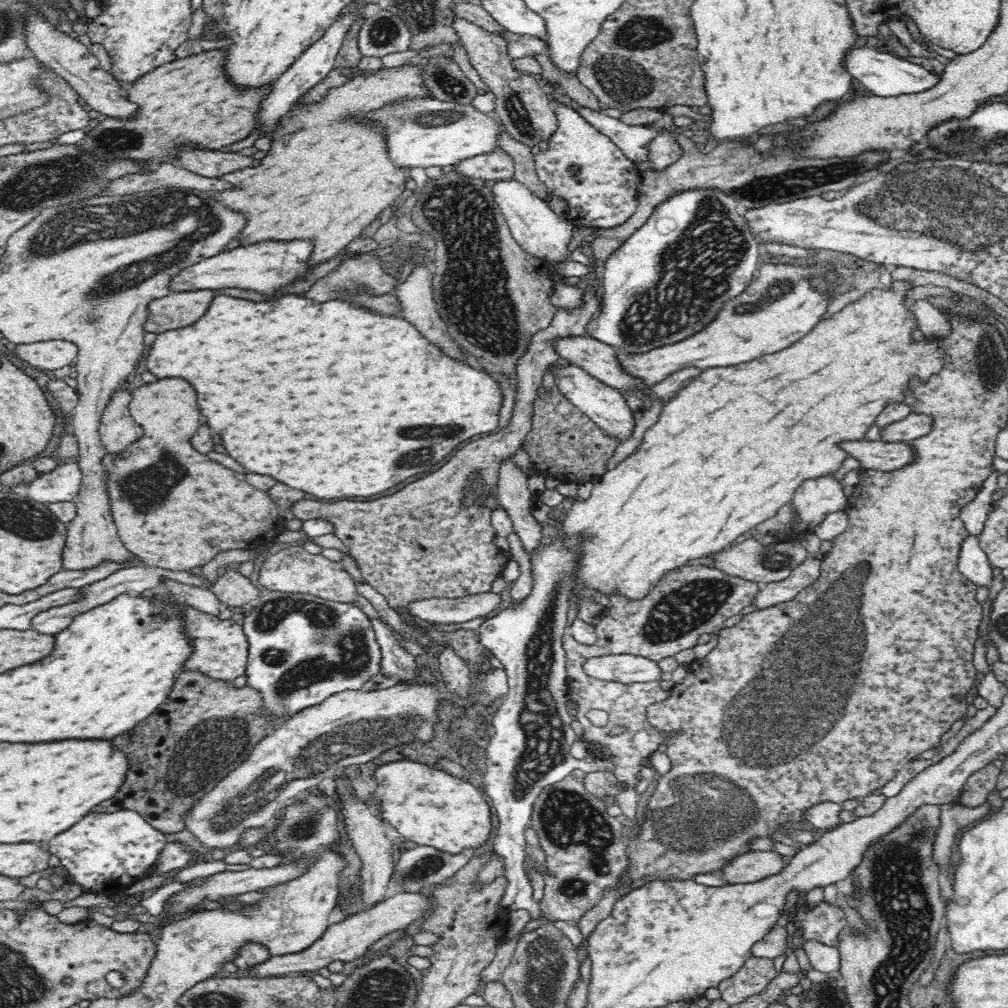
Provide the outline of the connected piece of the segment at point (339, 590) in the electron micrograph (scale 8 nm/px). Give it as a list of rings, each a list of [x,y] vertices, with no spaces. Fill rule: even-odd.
[[[294,544],[265,558],[258,568],[258,584],[269,591],[310,594],[324,600],[349,603],[357,600],[355,580],[342,563],[321,554],[310,554],[301,544]]]

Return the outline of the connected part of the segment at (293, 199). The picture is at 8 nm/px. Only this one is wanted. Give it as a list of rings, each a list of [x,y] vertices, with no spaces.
[[[426,57],[420,63],[406,63],[398,67],[381,67],[367,75],[356,75],[342,86],[331,88],[320,101],[303,107],[294,106],[280,120],[279,125],[266,138],[270,139],[272,148],[258,166],[241,168],[222,175],[221,178],[231,184],[228,190],[216,190],[216,199],[224,206],[244,212],[248,218],[246,228],[240,234],[242,244],[256,244],[260,240],[294,240],[308,239],[314,243],[309,266],[314,268],[329,261],[348,243],[359,237],[362,231],[370,225],[386,208],[390,207],[405,189],[408,169],[398,167],[390,160],[386,152],[386,136],[384,126],[380,122],[358,122],[352,116],[362,116],[370,110],[382,108],[398,98],[424,98],[430,96],[428,87],[424,85],[422,66]]]

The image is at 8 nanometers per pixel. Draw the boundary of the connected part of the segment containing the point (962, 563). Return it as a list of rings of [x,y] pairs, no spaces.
[[[968,535],[962,541],[958,557],[958,570],[976,586],[992,585],[992,567],[987,554],[979,545],[979,538]]]

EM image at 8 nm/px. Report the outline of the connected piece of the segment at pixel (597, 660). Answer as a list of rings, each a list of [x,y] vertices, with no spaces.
[[[631,654],[588,658],[583,669],[592,678],[621,684],[659,682],[663,674],[658,661]]]

